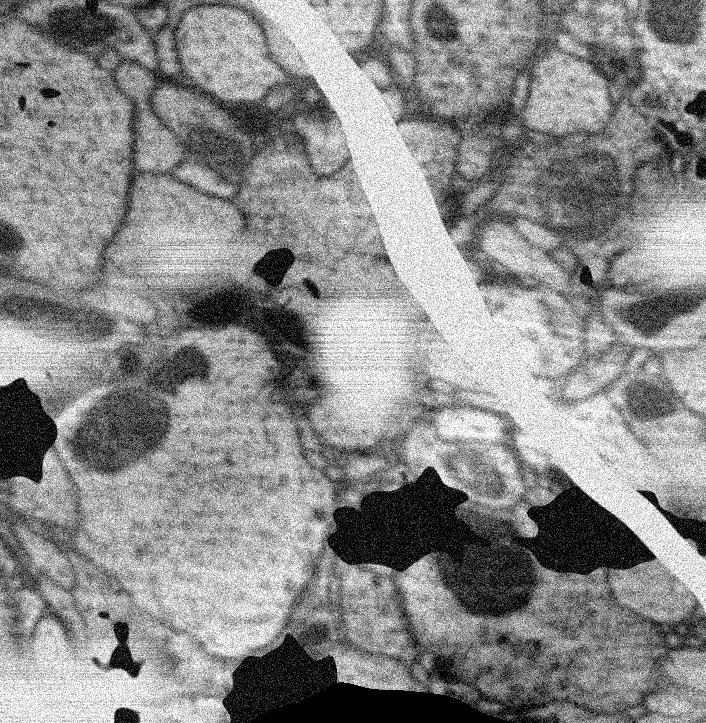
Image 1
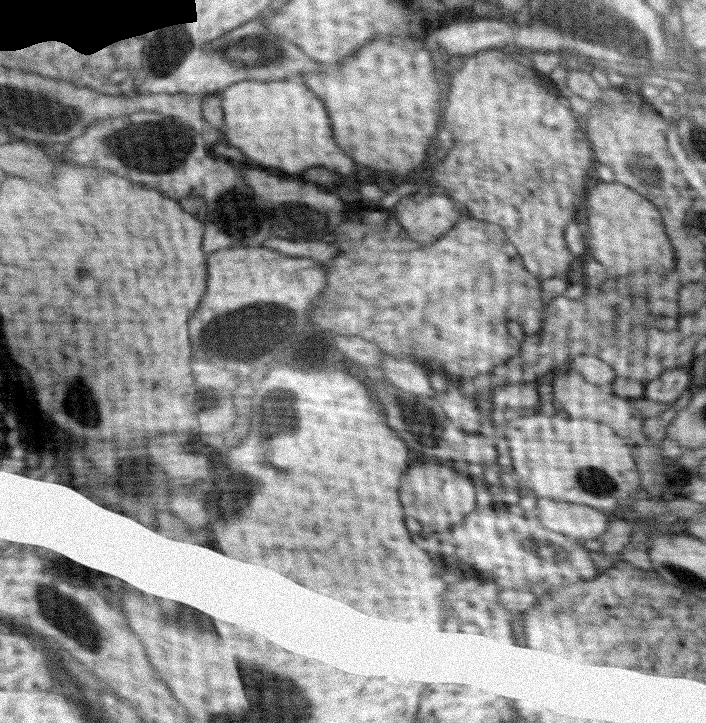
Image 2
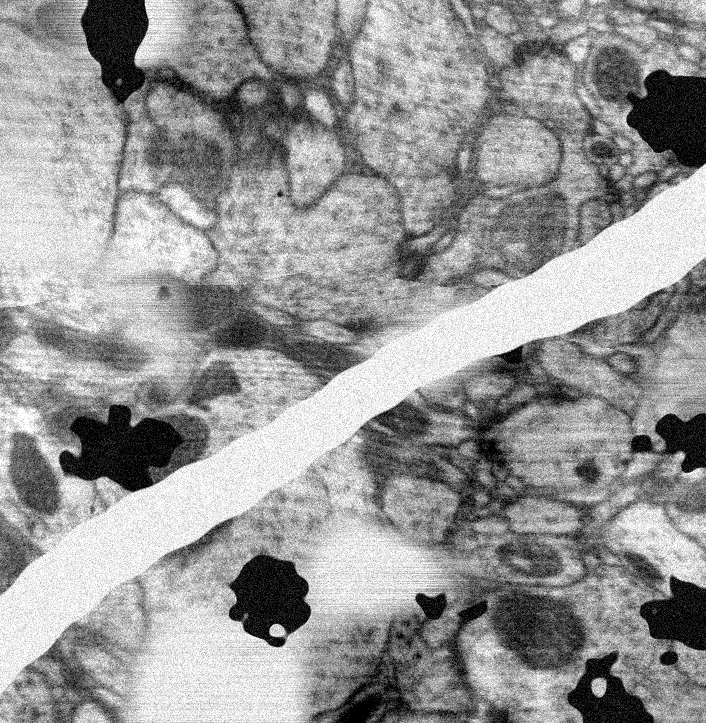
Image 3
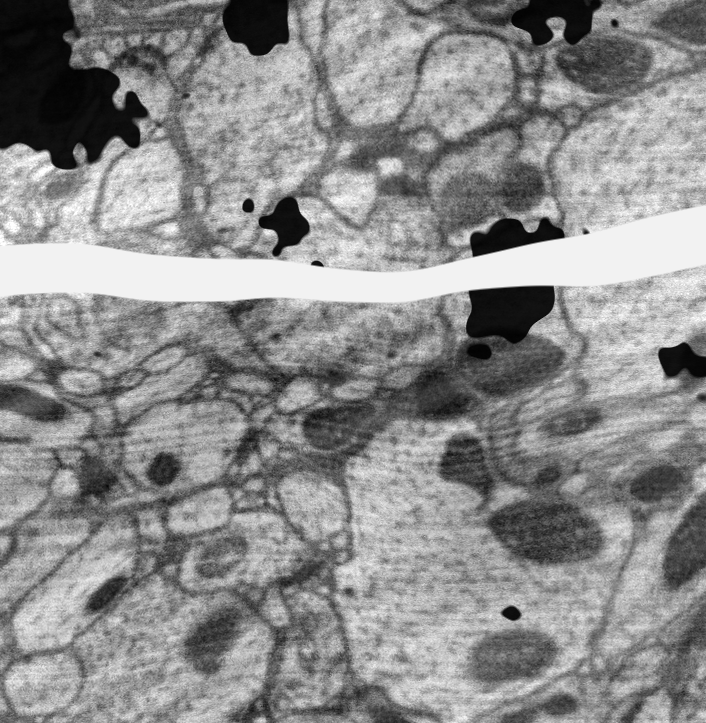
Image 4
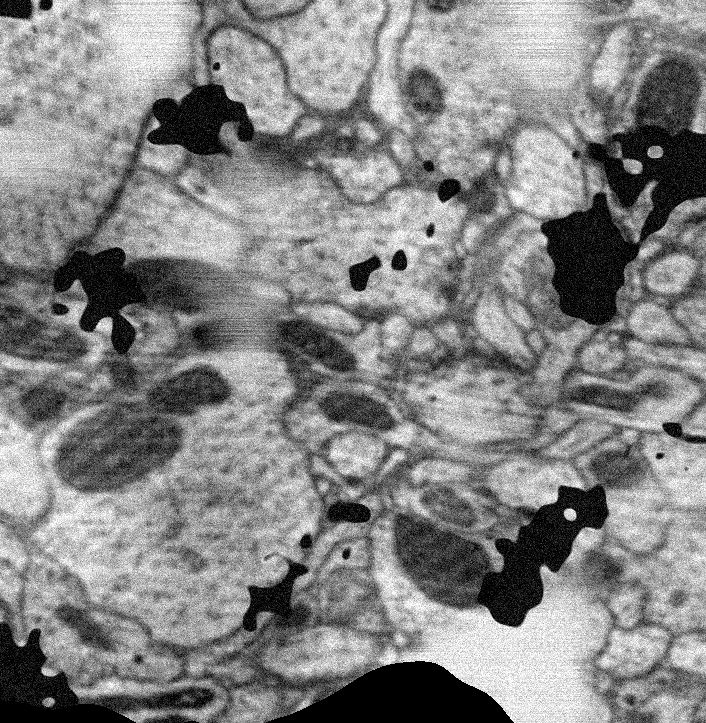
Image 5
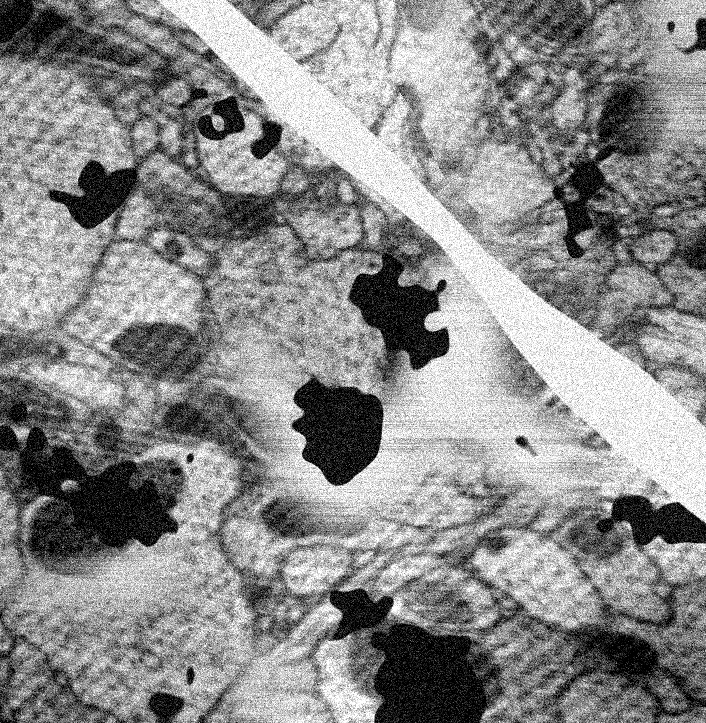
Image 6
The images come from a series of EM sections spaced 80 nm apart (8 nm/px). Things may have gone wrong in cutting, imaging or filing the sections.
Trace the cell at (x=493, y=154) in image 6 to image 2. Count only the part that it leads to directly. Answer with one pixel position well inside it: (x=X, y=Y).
(x=627, y=228)

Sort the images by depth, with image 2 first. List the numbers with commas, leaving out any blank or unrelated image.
2, 4, 3, 1, 5, 6

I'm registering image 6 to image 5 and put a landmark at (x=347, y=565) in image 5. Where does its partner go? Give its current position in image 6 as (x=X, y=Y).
(x=296, y=688)

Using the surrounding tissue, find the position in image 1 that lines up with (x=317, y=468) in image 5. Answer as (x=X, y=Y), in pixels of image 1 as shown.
(x=302, y=444)

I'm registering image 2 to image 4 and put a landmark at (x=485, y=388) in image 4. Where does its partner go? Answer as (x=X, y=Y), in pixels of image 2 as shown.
(x=260, y=352)

